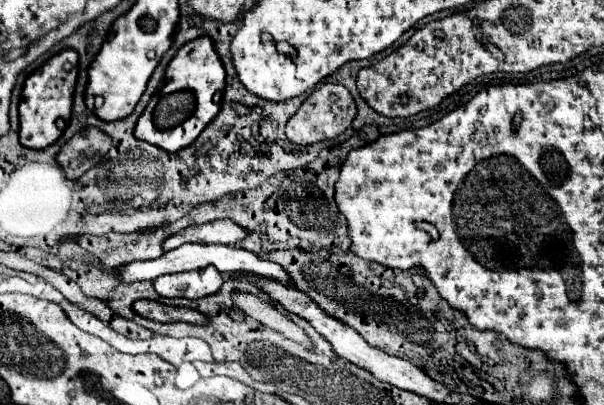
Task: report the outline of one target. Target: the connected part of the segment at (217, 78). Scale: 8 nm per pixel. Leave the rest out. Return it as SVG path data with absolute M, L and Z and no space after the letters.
M196 38L184 44L164 72L164 82L158 88L160 94L150 100L138 118L134 136L166 152L178 152L190 146L206 128L206 124L218 114L220 106L214 102L214 94L224 90L224 78L224 66L216 50L212 50L208 38Z

